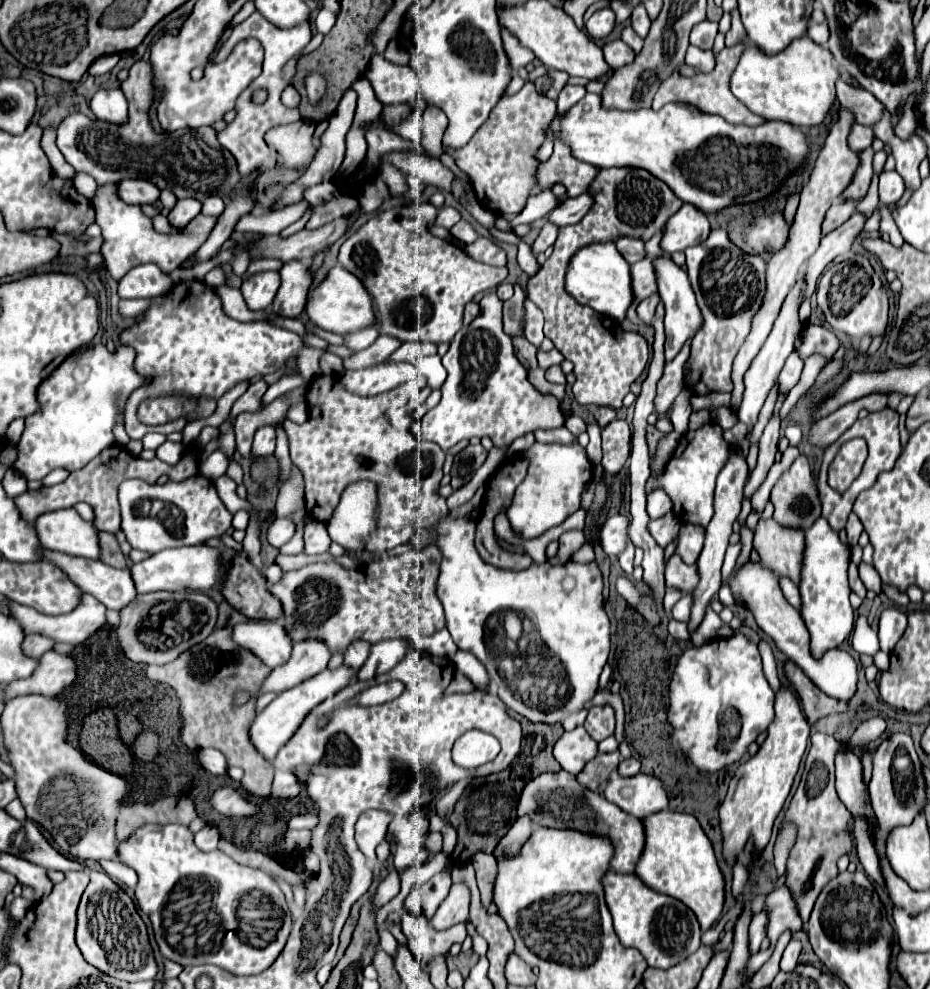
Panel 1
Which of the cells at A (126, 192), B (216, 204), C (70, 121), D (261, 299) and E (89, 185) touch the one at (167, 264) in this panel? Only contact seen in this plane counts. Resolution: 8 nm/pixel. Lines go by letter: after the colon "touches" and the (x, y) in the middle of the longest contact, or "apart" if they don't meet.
A: touches (123, 200)
B: touches (208, 214)
C: touches (108, 183)
D: apart
E: touches (95, 193)

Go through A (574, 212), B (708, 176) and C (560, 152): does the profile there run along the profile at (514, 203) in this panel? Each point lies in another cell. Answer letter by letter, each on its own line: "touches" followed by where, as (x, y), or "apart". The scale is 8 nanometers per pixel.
A: apart
B: touches (548, 125)
C: touches (534, 178)

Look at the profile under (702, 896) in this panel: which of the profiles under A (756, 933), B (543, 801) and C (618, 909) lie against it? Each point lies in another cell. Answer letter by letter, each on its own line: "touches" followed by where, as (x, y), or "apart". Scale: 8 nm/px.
A: apart
B: touches (643, 846)
C: touches (671, 897)

